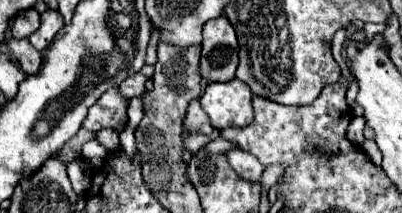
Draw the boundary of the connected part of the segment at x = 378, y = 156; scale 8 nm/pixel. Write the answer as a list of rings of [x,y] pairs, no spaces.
[[[366,139],[362,144],[361,149],[370,157],[370,159],[372,159],[374,164],[381,165],[382,154],[374,140]]]

